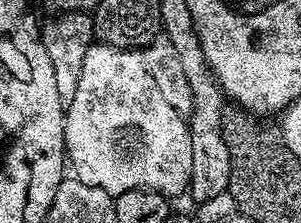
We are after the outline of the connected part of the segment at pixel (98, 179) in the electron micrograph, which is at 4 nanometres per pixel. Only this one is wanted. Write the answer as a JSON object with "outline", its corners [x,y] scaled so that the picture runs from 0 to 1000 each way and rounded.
{"outline":[[[312,193],[276,260],[276,300],[262,341],[262,372],[249,404],[249,435],[236,444],[216,493],[216,700],[226,753],[243,758],[239,789],[252,807],[289,821],[289,839],[329,839],[369,870],[405,865],[425,848],[498,848],[565,892],[585,888],[585,865],[615,865],[635,803],[635,605],[618,529],[608,529],[542,448],[542,422],[515,395],[515,354],[488,336],[488,300],[475,283],[468,238],[452,220],[395,220],[379,202]]]}

